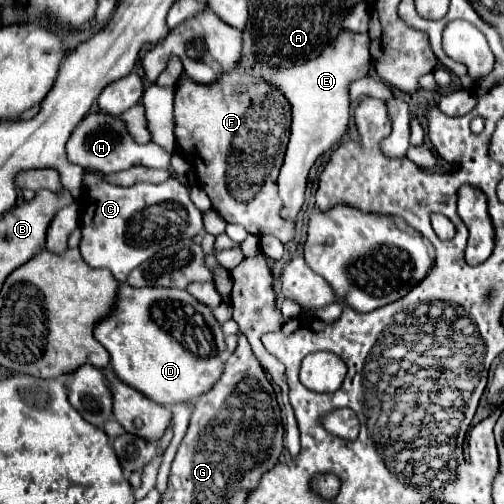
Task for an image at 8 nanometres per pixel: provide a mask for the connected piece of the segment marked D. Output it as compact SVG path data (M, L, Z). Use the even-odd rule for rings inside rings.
M126 283L120 285L118 301L110 317L102 319L94 331L96 339L110 353L110 365L114 375L138 389L144 397L164 407L172 407L176 403L194 403L202 393L206 393L222 375L226 361L226 341L222 333L222 325L212 315L212 309L198 303L188 291L182 289L164 289L164 287L130 287Z

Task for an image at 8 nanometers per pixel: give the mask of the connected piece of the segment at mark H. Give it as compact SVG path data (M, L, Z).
M90 111L74 129L66 143L66 155L70 163L80 165L84 171L94 171L94 173L114 173L114 171L124 171L134 165L144 165L144 167L154 167L154 169L168 169L170 165L170 153L154 143L140 145L132 139L132 135L126 131L124 123L120 117L106 115L102 111Z

